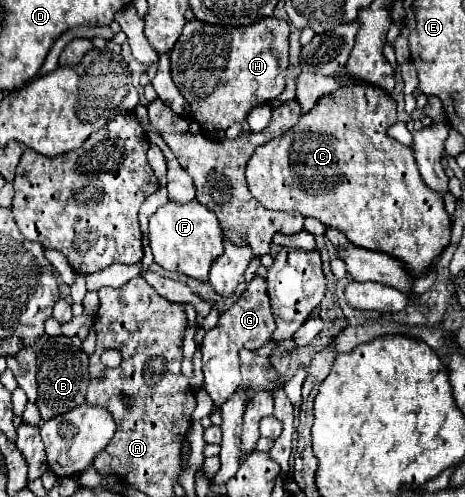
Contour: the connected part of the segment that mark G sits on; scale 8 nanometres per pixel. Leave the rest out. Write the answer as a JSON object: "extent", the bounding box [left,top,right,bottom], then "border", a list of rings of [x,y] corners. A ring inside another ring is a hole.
{"extent":[201,275,275,405],"border":[[[255,275],[249,287],[233,303],[233,307],[223,311],[223,315],[219,317],[219,323],[213,329],[209,329],[203,337],[201,353],[203,353],[205,389],[211,395],[215,405],[221,405],[223,401],[227,401],[241,387],[239,351],[263,347],[275,331],[275,319],[271,317],[271,299],[267,297],[265,285],[267,285],[265,279],[261,275]]]}

